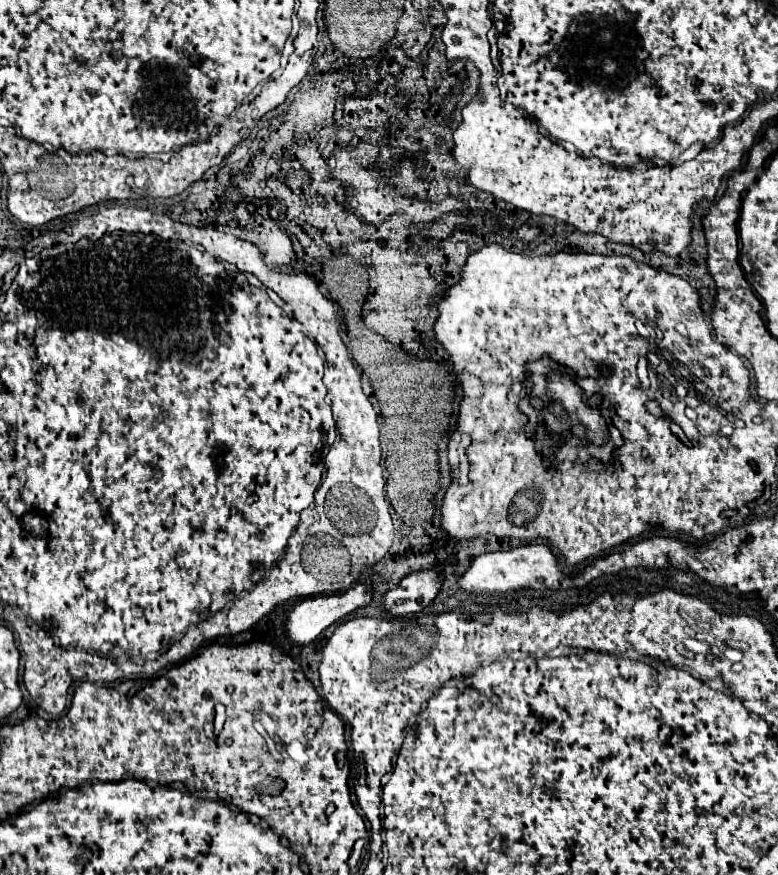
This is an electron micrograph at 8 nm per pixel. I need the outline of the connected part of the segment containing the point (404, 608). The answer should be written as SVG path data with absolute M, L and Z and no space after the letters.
M417 571L399 581L397 587L383 595L381 609L393 617L403 617L423 611L441 589L437 571Z

